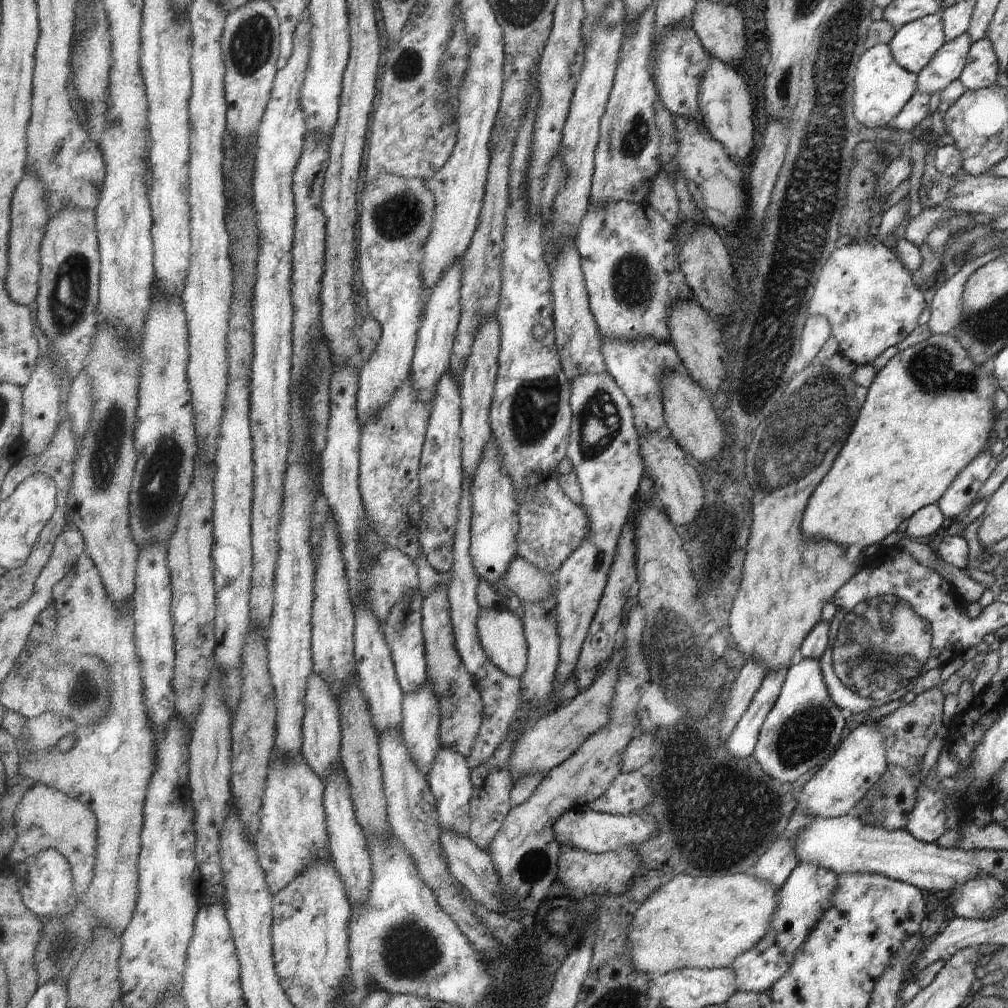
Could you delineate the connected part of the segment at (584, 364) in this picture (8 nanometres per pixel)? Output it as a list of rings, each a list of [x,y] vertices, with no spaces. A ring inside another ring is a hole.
[[[567,238],[563,242],[561,250],[557,250],[557,262],[555,262],[555,270],[552,273],[556,343],[559,360],[561,360],[565,374],[571,381],[574,378],[579,378],[579,376],[585,376],[585,374],[608,372],[602,350],[603,335],[590,307],[581,253],[577,250],[577,243],[573,238]]]

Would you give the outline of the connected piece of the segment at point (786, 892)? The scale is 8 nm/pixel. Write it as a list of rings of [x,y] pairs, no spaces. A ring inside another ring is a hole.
[[[799,862],[789,873],[777,892],[777,906],[771,914],[769,926],[763,938],[747,952],[737,956],[728,968],[735,976],[735,991],[765,992],[789,970],[793,962],[793,952],[805,942],[811,928],[823,914],[823,908],[829,904],[837,888],[837,876],[831,870],[819,868],[815,864]]]

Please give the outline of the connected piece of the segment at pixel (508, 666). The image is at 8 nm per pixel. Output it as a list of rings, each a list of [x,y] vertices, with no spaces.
[[[503,607],[491,608],[491,610],[481,608],[477,618],[477,630],[479,630],[481,646],[487,652],[489,660],[499,666],[505,674],[509,674],[511,678],[521,678],[528,667],[529,650],[522,618]]]

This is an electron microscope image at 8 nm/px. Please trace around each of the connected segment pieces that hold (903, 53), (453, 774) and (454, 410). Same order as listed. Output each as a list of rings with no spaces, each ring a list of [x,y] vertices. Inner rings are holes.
[[[939,14],[925,15],[896,28],[888,42],[891,58],[916,75],[945,42]]]
[[[442,745],[441,752],[437,754],[437,760],[428,774],[428,781],[433,794],[437,799],[437,810],[442,830],[453,830],[461,836],[469,836],[472,827],[470,814],[470,802],[473,798],[473,781],[471,780],[473,764],[472,759],[465,758],[457,750]]]
[[[450,370],[437,384],[437,398],[433,402],[428,426],[428,436],[421,456],[420,501],[423,515],[420,520],[420,545],[429,564],[444,575],[453,568],[453,542],[457,536],[459,504],[463,488],[463,439],[461,438],[462,398],[459,380],[453,378]]]

